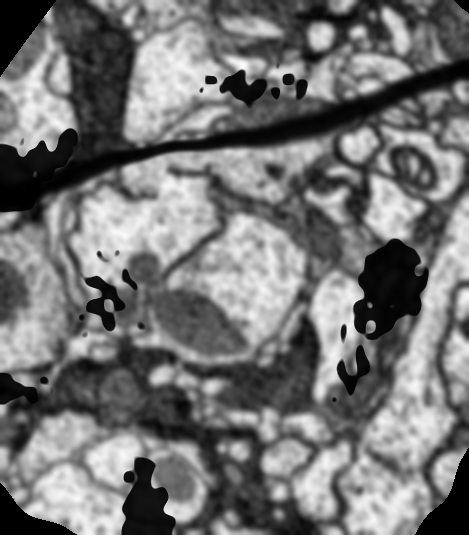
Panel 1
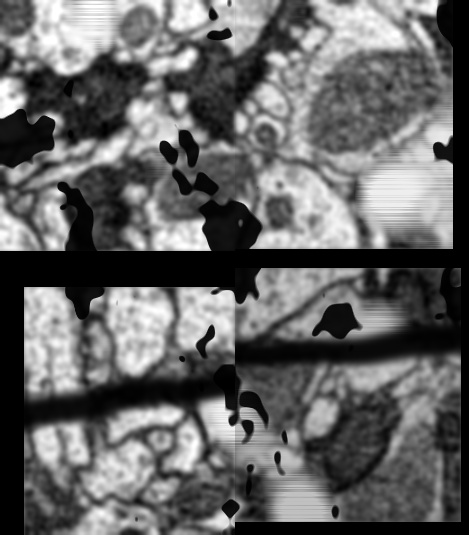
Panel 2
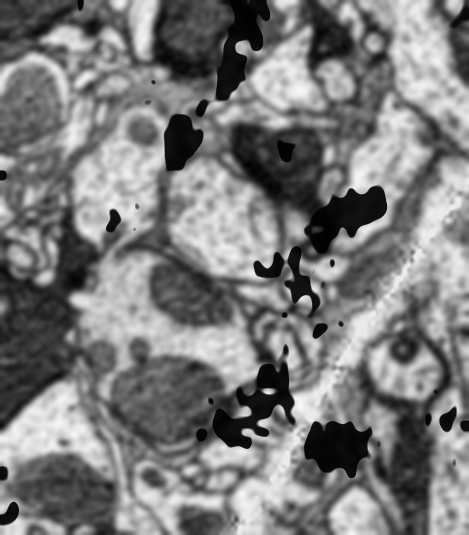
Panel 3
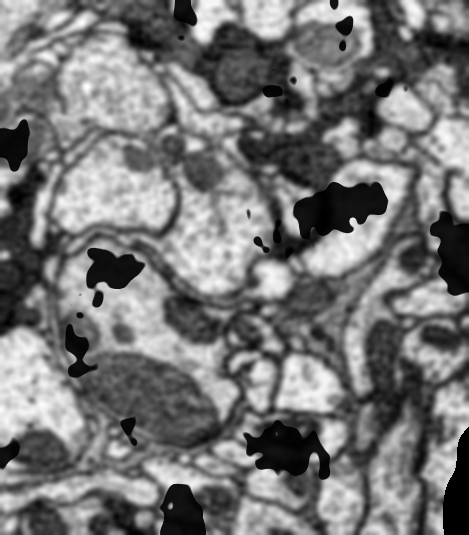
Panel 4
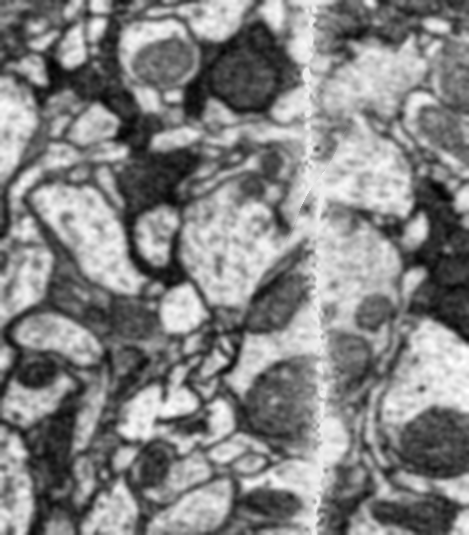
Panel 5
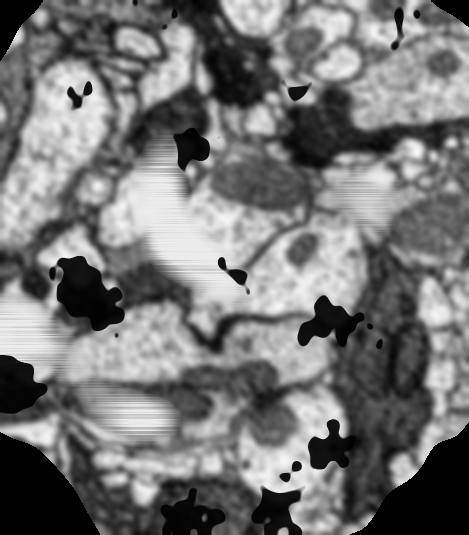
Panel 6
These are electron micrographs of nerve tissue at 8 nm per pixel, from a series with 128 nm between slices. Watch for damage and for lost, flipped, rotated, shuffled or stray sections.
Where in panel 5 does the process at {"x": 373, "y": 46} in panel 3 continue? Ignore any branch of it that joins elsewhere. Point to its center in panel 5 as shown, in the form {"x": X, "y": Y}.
{"x": 32, "y": 67}

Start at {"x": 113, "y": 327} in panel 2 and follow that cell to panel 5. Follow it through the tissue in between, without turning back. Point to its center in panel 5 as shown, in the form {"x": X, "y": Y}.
{"x": 85, "y": 224}

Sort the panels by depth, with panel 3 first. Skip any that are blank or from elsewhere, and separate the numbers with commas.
3, 5, 4, 1, 2, 6

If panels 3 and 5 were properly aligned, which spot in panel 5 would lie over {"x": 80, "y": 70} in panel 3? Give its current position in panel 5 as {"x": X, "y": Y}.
{"x": 409, "y": 50}

